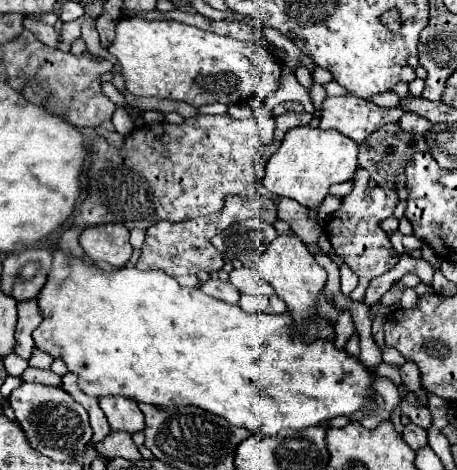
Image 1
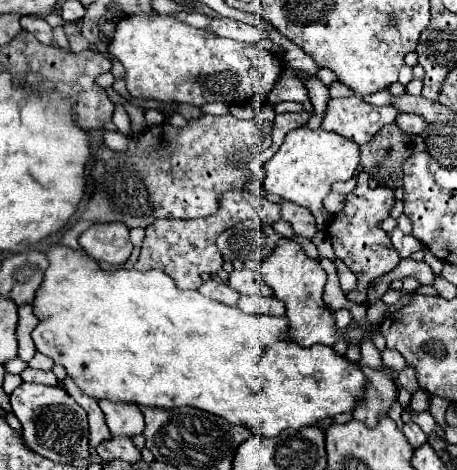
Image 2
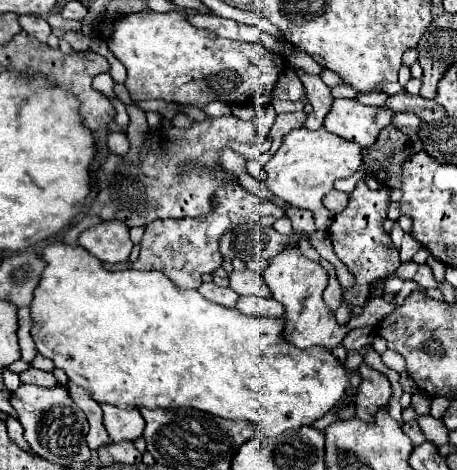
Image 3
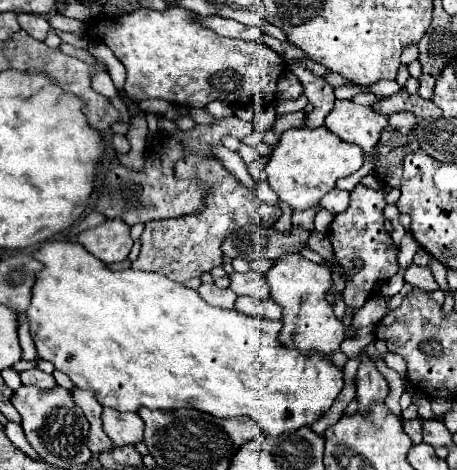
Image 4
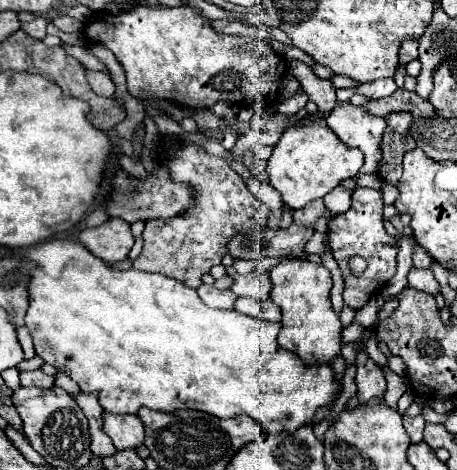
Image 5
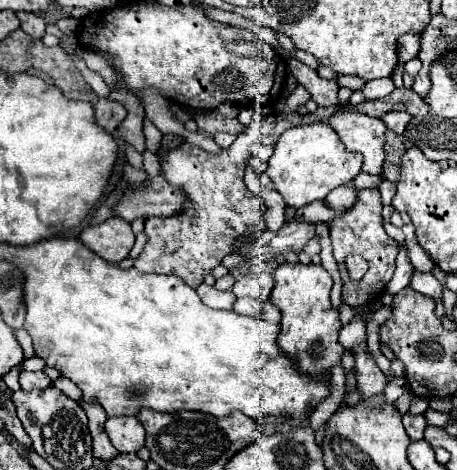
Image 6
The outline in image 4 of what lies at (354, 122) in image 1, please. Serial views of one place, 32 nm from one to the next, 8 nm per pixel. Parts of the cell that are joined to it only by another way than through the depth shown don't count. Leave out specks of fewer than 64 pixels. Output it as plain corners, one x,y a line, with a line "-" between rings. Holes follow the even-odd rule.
336,100
332,112
326,116
326,126
342,140
358,144
364,150
364,166
350,178
344,178
336,184
336,188
350,192
366,174
372,172
372,150
378,142
380,132
388,126
386,114
376,112
372,106
360,106
352,100

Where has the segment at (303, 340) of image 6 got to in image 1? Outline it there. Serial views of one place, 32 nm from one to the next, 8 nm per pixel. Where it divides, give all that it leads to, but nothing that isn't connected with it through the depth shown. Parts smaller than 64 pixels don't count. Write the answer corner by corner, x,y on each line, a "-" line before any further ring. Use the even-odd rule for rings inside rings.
294,230
278,234
276,240
272,240
268,244
266,252
256,262
256,270
260,272
260,276
264,280
268,280
274,286
276,294
282,300
286,300
286,304
290,308
288,312
294,316
296,322
300,322
302,318
314,316
314,314
318,316
316,322
312,322
308,332
306,332
310,340
314,340
314,338
334,338
334,330
332,330
328,318
320,316
316,312
316,308
314,308
314,300
316,300
318,292
324,288
324,284
326,284
326,270
314,260
314,254
306,248
306,244
300,240
300,236

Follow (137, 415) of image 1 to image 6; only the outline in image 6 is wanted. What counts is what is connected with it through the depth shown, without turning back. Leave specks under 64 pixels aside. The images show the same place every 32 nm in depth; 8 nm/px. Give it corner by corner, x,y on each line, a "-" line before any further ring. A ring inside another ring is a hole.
110,416
104,428
118,452
138,452
144,446
144,426
136,416

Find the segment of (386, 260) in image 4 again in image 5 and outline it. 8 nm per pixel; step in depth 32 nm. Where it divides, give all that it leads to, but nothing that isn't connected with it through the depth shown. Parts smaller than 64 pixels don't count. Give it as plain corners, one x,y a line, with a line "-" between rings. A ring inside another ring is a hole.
356,186
352,192
352,206
350,210
346,210
344,214
338,214
330,220
328,224
328,240
332,246
332,254
344,274
344,304
358,310
362,308
376,290
380,290
396,272
396,254
398,254
398,246
396,240
384,230
384,216
382,216
382,192
380,190
372,190
372,188
362,188
-
352,256
362,256
368,264
366,272
362,276
354,276
350,272
350,264
348,260

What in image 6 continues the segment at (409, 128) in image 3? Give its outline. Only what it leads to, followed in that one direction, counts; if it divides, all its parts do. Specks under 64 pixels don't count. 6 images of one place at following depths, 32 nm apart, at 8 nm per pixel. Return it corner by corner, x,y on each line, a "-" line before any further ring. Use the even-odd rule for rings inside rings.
390,112
390,114
384,114
384,116
380,116
380,118
382,118
382,120
386,122
386,126
388,126
390,130
394,130
396,134
404,134
408,122
412,120
412,116
410,116
408,112

